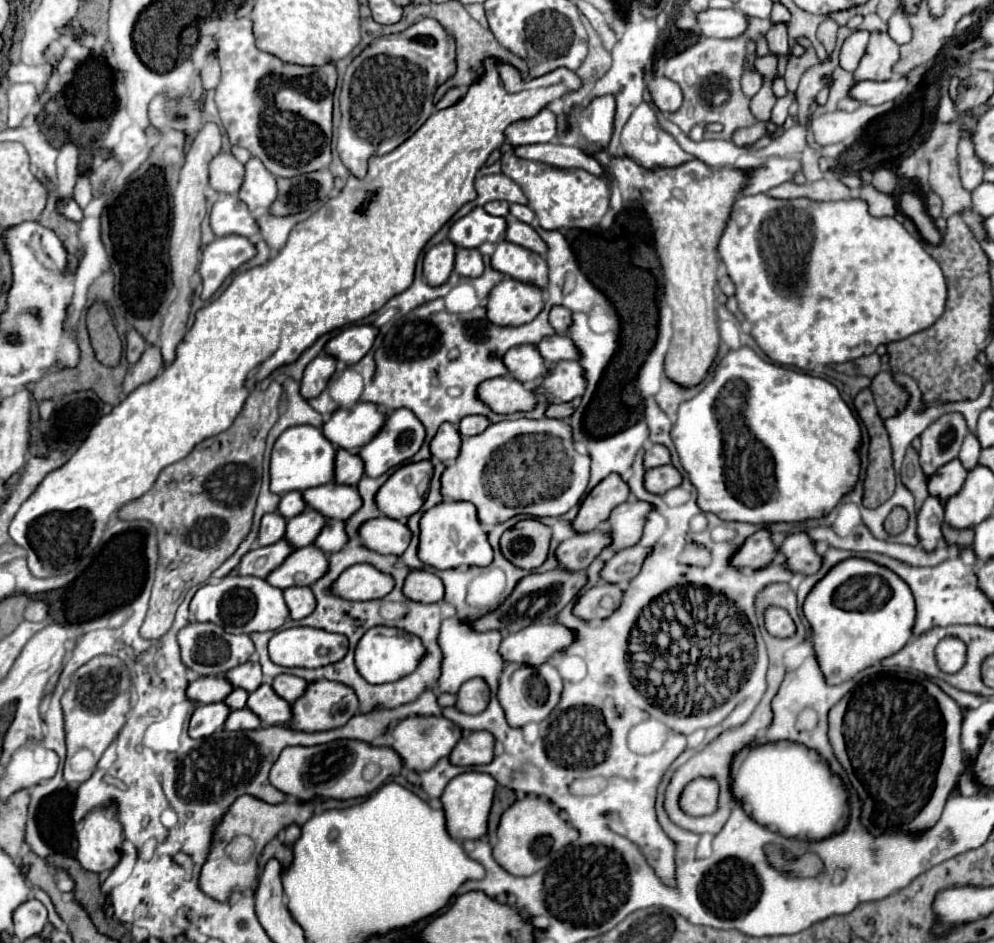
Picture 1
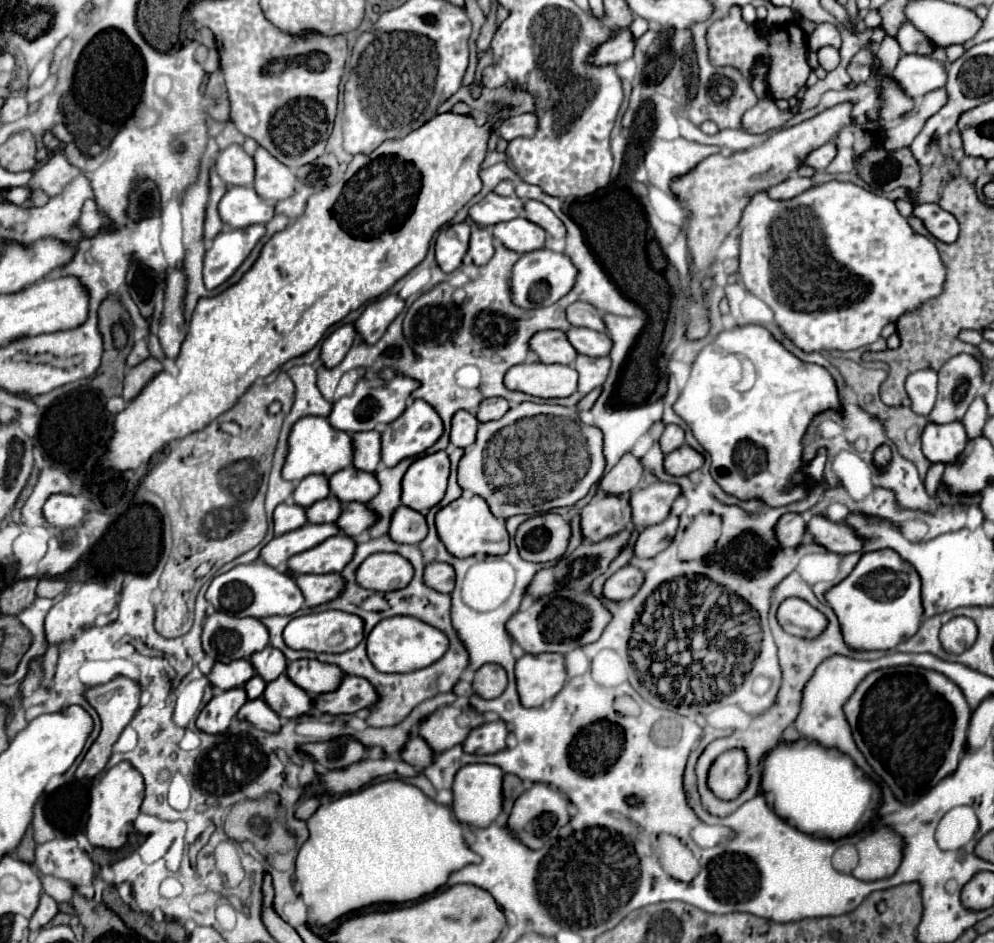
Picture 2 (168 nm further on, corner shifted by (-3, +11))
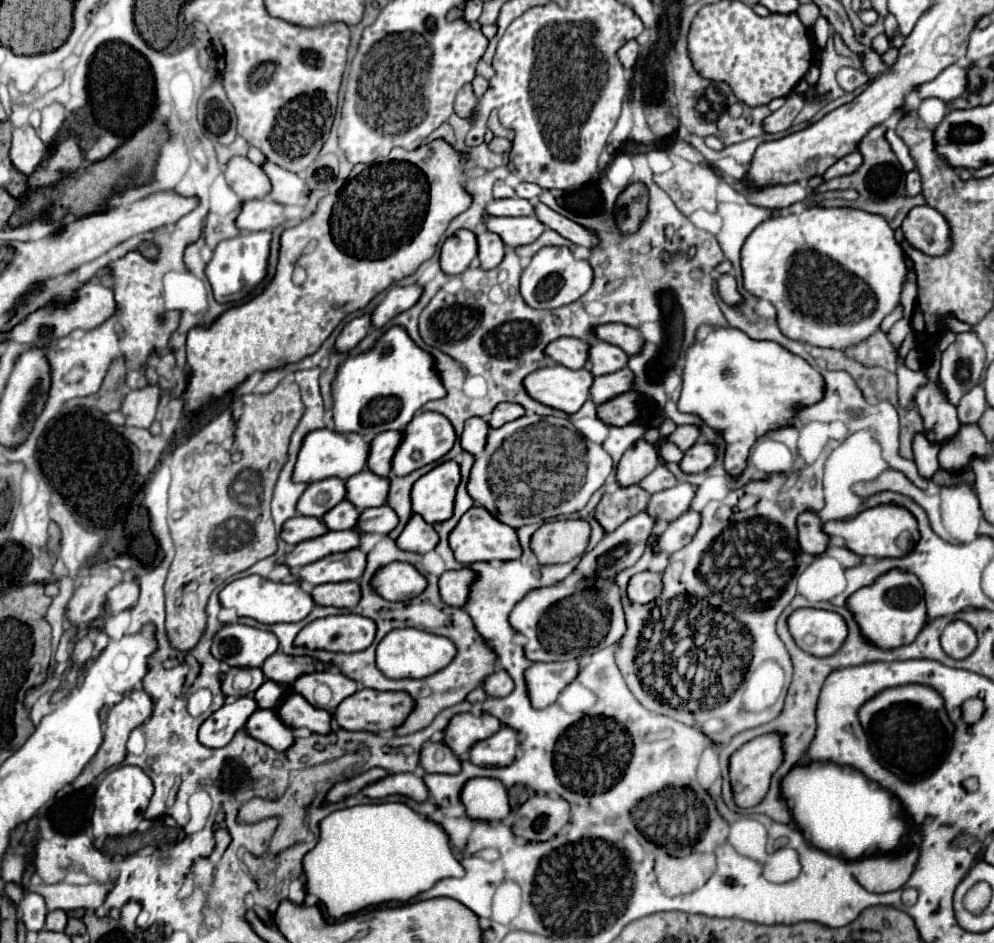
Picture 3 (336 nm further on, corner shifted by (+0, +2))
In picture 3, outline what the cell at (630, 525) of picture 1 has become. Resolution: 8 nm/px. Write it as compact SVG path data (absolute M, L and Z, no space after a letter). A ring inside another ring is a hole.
M677 483L671 489L653 493L649 499L647 513L651 513L651 517L655 517L657 521L675 521L689 509L693 497L695 497L695 485Z

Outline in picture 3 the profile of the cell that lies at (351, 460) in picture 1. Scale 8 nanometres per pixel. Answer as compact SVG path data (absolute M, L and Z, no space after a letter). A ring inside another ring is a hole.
M383 431L371 441L371 461L367 461L367 465L373 473L379 473L383 477L391 473L391 461L403 437L403 431Z

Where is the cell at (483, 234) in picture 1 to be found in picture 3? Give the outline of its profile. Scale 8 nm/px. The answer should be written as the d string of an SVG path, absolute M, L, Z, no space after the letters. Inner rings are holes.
M511 197L511 199L495 199L487 205L487 215L493 217L523 217L523 215L535 215L535 207L529 199Z

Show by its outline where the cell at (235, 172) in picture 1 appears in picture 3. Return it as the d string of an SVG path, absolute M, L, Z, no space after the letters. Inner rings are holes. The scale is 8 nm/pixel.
M233 157L227 163L225 169L225 179L229 187L243 199L263 199L271 191L271 181L265 175L265 171L251 163L247 157Z

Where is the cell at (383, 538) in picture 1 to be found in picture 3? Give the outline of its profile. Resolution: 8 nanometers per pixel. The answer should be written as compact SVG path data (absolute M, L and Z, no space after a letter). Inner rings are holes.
M413 515L397 539L397 545L403 551L413 551L421 555L435 549L437 543L439 543L437 531L433 529L433 525L427 525L421 515Z

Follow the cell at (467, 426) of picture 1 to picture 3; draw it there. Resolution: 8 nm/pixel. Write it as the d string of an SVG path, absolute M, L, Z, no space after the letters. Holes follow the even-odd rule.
M499 403L489 417L489 425L491 427L501 427L509 421L515 421L515 419L523 417L523 415L525 415L525 409L519 403Z

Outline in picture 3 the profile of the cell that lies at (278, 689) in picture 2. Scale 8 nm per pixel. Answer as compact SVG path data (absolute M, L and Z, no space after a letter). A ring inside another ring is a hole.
M291 693L291 697L287 697L287 701L283 701L283 705L277 709L279 717L283 719L285 725L289 727L309 727L309 731L313 733L321 733L327 735L331 733L331 713L325 709L317 709L313 705L309 705L299 693Z

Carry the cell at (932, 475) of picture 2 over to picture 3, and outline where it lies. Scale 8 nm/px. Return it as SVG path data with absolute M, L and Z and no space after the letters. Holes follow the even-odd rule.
M925 431L915 433L915 437L913 437L913 459L917 463L919 473L923 473L923 477L927 477L927 479L931 479L933 473L939 469L937 453L939 453L939 443L929 441Z

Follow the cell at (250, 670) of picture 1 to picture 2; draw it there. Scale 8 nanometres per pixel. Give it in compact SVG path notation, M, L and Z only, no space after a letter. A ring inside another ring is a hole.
M266 646L262 652L256 652L254 656L250 656L250 662L254 666L254 672L264 682L276 680L286 670L286 664L288 664L286 658L282 656L282 652L272 646Z

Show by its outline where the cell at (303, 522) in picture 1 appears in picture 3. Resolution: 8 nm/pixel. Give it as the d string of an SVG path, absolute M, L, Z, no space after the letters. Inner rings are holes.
M343 499L337 507L333 507L333 509L323 517L323 521L325 521L327 529L331 529L331 531L353 529L353 527L357 525L357 521L359 521L359 511L357 511L357 507L355 507L351 501Z

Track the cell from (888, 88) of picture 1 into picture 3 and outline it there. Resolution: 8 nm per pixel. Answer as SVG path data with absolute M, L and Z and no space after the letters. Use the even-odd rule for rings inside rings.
M971 65L967 67L947 67L943 73L939 73L939 77L935 77L935 81L929 81L927 85L923 85L923 89L919 89L919 97L927 99L927 97L937 97L945 103L961 97L967 91L967 71Z

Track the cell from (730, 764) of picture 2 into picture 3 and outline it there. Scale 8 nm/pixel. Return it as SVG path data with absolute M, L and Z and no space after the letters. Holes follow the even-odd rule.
M763 733L753 741L745 743L731 755L731 787L735 795L735 803L739 807L755 807L763 801L769 791L769 783L773 773L785 759L783 751L783 735L781 733Z

